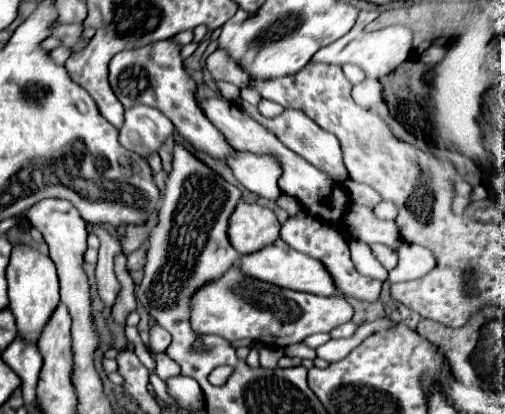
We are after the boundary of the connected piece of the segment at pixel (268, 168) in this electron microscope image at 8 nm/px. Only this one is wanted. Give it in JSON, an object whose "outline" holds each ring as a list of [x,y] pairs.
{"outline":[[[234,150],[228,158],[228,166],[234,170],[238,182],[250,192],[268,200],[276,200],[280,196],[278,178],[282,174],[282,164],[274,158],[274,154],[260,156]]]}

